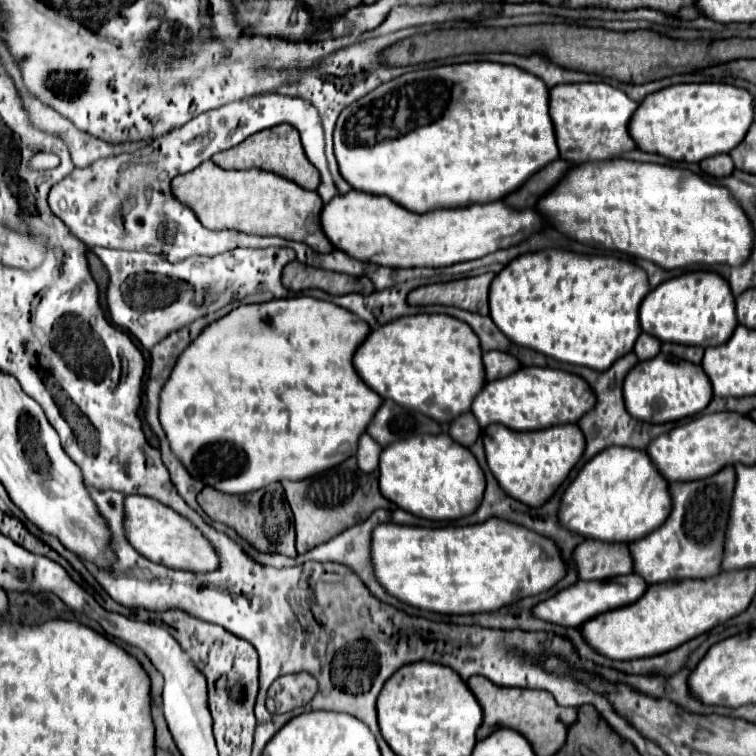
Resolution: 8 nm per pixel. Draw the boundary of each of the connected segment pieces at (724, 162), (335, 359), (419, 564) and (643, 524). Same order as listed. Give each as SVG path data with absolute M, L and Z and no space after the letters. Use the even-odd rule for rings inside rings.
M720 154L720 156L712 156L708 160L702 160L700 168L710 176L720 178L720 176L730 176L734 170L734 164L728 154Z
M296 296L296 298L284 298L284 300L270 300L264 304L248 304L232 310L224 318L212 322L204 328L204 332L180 354L168 382L162 388L160 394L160 422L164 426L164 432L170 440L172 452L180 458L180 462L186 466L186 470L202 480L204 484L226 492L226 494L248 494L254 490L260 490L272 482L280 480L302 480L314 474L320 474L328 468L334 468L336 464L348 460L354 450L358 450L358 438L366 432L368 420L376 414L376 408L380 408L382 398L364 384L364 380L356 374L352 358L358 346L366 340L370 334L368 324L364 324L356 314L326 302L316 300L308 296Z
M488 518L484 524L446 528L400 526L394 522L378 524L372 532L372 562L376 578L392 596L410 606L442 614L492 612L526 596L546 592L566 576L566 564L554 540L500 518Z
M606 448L594 456L566 488L560 506L560 524L584 538L602 542L632 542L656 530L672 510L668 482L660 478L646 450Z

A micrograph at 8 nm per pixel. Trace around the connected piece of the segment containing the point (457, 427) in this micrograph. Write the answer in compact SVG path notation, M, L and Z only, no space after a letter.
M466 412L460 418L456 418L448 430L448 434L462 446L472 446L478 440L480 432L482 432L480 424L476 424L476 418L472 416L472 412Z

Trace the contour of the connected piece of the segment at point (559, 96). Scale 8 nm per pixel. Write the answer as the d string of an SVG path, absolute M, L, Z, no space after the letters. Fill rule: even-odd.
M606 82L558 84L556 88L550 88L548 104L562 160L572 164L610 160L634 148L634 140L628 134L628 122L638 104L630 100L622 90Z

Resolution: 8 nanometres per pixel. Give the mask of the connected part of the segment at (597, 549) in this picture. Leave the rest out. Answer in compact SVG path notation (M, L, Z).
M584 540L574 552L574 562L580 580L606 580L632 572L628 544L596 544L596 540Z

